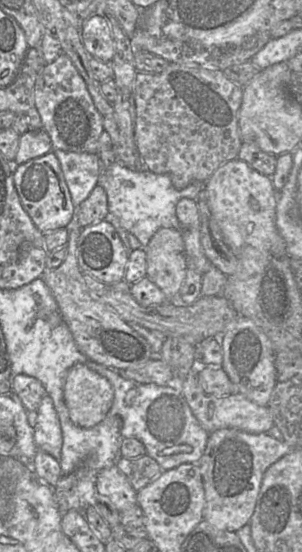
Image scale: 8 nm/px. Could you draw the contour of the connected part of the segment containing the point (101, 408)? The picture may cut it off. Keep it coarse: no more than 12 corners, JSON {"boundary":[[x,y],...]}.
{"boundary":[[86,365],[68,370],[64,401],[74,425],[110,410],[109,381]]}

